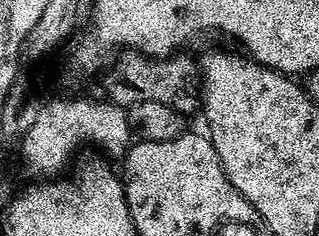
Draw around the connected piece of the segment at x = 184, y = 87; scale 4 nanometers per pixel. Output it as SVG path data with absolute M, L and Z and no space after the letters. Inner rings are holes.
M125 54L125 68L129 72L113 72L113 80L103 80L104 94L116 105L138 104L139 102L163 102L182 114L198 111L199 68L189 56L177 54L172 58L150 58L140 54ZM121 80L129 80L129 88L121 88Z

